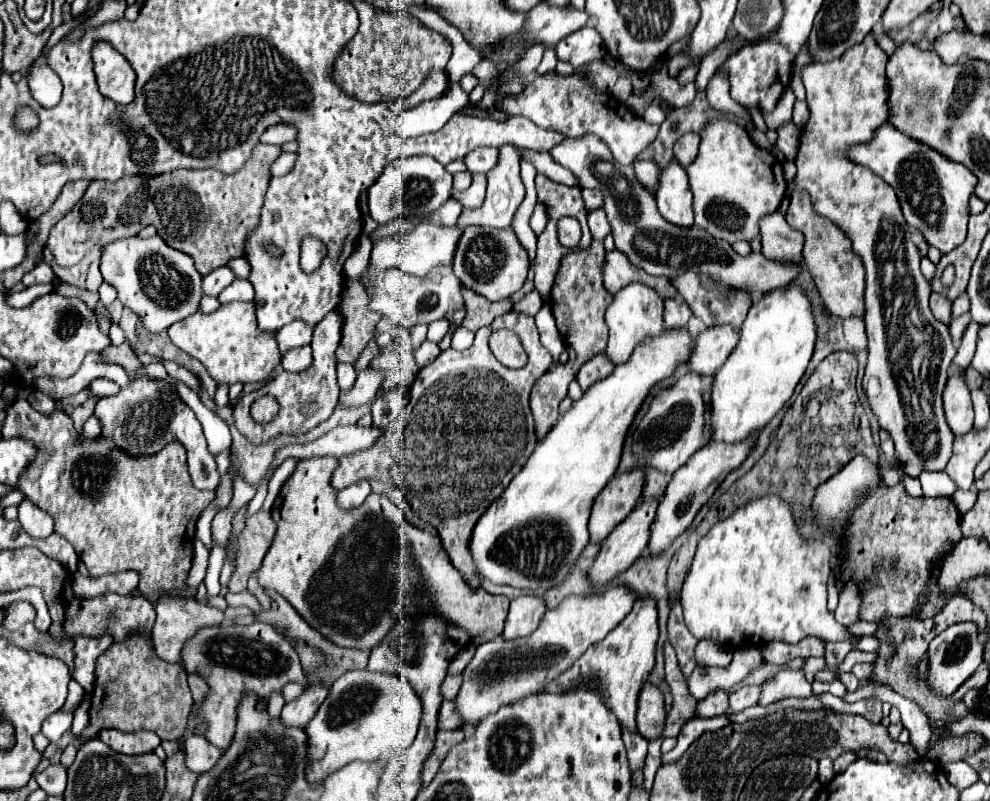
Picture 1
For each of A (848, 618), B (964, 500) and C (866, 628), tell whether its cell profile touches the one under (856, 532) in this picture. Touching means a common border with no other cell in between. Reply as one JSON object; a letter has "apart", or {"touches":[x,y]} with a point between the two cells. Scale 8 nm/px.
{"A":{"touches":[861,594]},"B":{"touches":[955,505]},"C":{"touches":[870,620]}}

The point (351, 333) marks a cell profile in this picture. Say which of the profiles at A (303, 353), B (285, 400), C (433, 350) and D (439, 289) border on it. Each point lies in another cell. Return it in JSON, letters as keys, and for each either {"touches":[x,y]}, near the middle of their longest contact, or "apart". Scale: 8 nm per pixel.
{"A":"apart","B":{"touches":[340,333]},"C":"apart","D":{"touches":[367,300]}}

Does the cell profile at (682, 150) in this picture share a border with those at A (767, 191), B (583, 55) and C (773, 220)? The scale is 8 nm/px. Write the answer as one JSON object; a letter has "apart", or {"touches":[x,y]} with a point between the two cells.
{"A":{"touches":[698,150]},"B":"apart","C":"apart"}

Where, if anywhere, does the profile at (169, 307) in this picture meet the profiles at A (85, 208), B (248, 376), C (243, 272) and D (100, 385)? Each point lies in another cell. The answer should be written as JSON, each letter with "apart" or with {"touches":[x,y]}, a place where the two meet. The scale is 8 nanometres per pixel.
{"A":{"touches":[182,252]},"B":{"touches":[183,318]},"C":"apart","D":"apart"}

